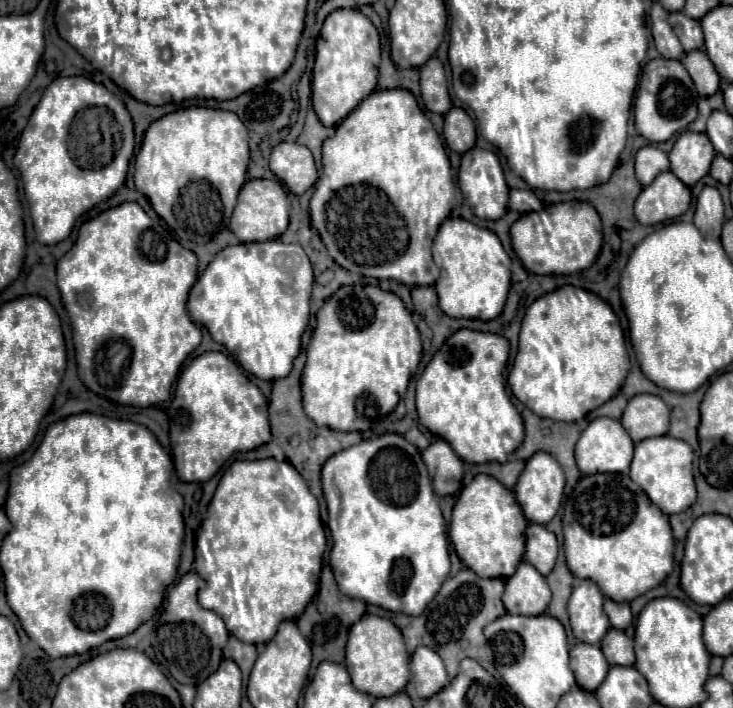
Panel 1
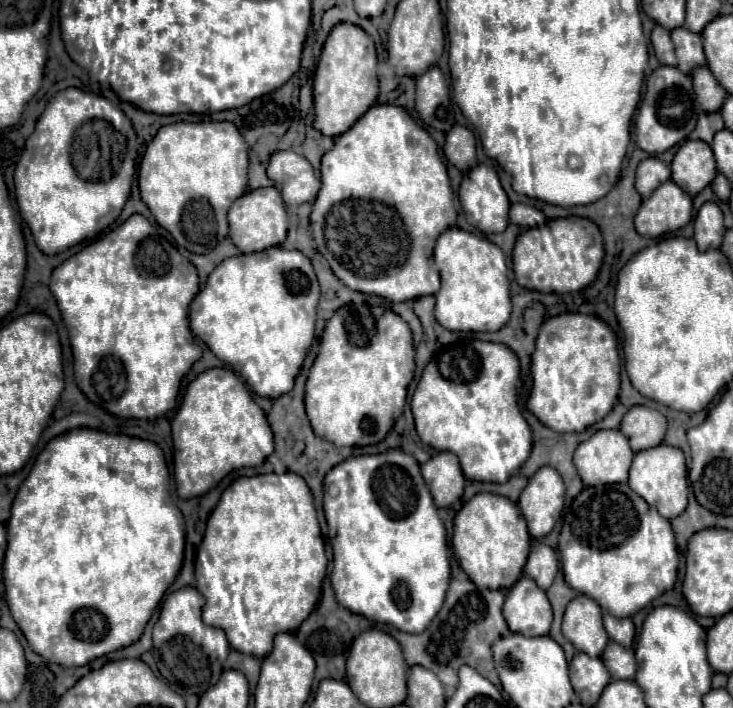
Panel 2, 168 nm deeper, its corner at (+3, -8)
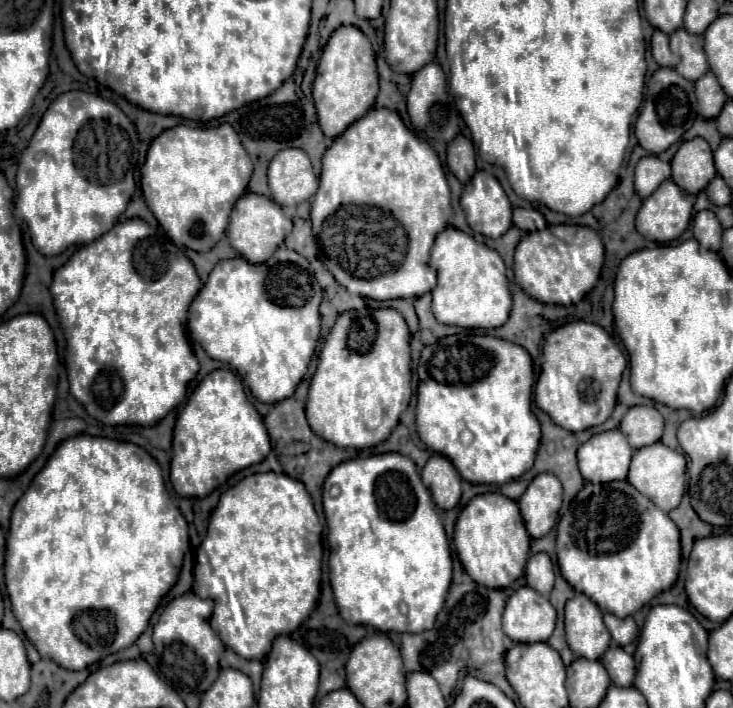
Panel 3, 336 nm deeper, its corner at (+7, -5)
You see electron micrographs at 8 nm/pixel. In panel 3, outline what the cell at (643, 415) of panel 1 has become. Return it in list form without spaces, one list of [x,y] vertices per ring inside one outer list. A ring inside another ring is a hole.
[[[648,405],[630,407],[620,423],[620,431],[626,437],[630,437],[628,441],[634,449],[660,441],[662,429],[664,429],[662,415],[654,407],[648,407]]]

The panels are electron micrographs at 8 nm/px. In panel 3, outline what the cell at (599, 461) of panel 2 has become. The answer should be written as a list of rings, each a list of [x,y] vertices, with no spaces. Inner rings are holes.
[[[620,429],[604,431],[590,437],[578,449],[578,469],[590,483],[626,479],[630,465],[630,445]]]

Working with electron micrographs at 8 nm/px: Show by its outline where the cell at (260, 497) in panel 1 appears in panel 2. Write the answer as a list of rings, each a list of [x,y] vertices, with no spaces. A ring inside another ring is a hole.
[[[258,474],[234,480],[212,510],[203,540],[197,548],[196,588],[206,601],[202,620],[208,626],[222,628],[234,650],[256,658],[268,656],[274,636],[278,632],[296,632],[317,607],[328,564],[325,547],[326,541],[312,504],[312,492],[298,474]]]

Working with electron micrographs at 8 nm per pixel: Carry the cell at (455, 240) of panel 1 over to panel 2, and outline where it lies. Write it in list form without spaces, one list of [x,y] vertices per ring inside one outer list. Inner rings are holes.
[[[450,228],[442,232],[434,248],[434,266],[440,272],[442,288],[436,294],[436,320],[448,330],[466,330],[466,332],[498,332],[510,318],[510,282],[506,276],[506,260],[502,250],[492,244],[488,238]]]

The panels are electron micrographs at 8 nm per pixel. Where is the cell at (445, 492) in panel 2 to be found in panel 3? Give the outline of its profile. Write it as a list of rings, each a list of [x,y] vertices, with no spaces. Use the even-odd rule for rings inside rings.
[[[432,455],[422,469],[422,481],[430,489],[432,499],[436,501],[438,509],[448,511],[454,509],[460,501],[460,487],[462,477],[454,469],[452,461],[444,455]]]

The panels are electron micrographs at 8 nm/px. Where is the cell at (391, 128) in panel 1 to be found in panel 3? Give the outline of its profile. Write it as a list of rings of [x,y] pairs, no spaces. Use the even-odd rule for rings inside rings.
[[[370,109],[336,137],[322,157],[320,187],[310,211],[312,231],[320,247],[320,261],[354,295],[388,301],[430,293],[436,285],[436,273],[428,265],[430,249],[436,235],[448,225],[450,215],[450,187],[438,153],[412,133],[396,111]]]

